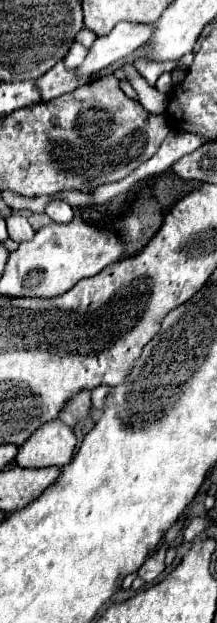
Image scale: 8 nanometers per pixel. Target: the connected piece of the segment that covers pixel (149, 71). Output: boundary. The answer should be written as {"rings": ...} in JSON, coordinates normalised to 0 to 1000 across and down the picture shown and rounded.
{"rings":[[[618,98],[618,108],[645,114],[645,120],[682,130],[682,136],[719,136],[728,124],[765,114],[765,111],[802,111],[811,108],[811,98],[765,98],[765,101],[700,101],[700,98]]]}

